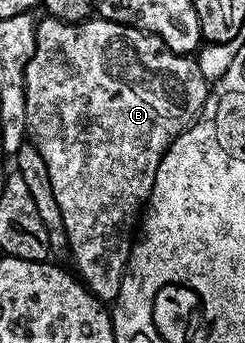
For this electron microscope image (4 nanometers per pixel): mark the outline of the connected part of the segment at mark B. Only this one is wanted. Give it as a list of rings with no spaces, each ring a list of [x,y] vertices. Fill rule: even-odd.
[[[46,16],[37,23],[35,32],[35,51],[26,66],[26,102],[27,102],[27,128],[28,138],[39,150],[48,166],[48,174],[52,180],[52,190],[55,192],[56,203],[59,205],[63,217],[64,232],[67,238],[68,254],[74,257],[73,269],[77,277],[81,279],[87,290],[95,298],[103,303],[113,303],[120,292],[122,273],[126,270],[126,261],[130,259],[130,247],[136,234],[136,227],[140,222],[140,215],[144,207],[150,201],[152,184],[156,180],[156,168],[160,168],[160,160],[165,156],[168,147],[174,143],[174,139],[201,115],[202,106],[208,97],[208,83],[206,77],[200,72],[197,61],[193,57],[172,52],[170,66],[174,66],[174,72],[170,70],[156,70],[150,68],[144,60],[138,62],[138,50],[134,46],[134,36],[126,36],[120,30],[126,25],[122,22],[111,22],[109,18],[92,16],[87,22],[81,22],[75,26],[64,24],[60,20]]]

